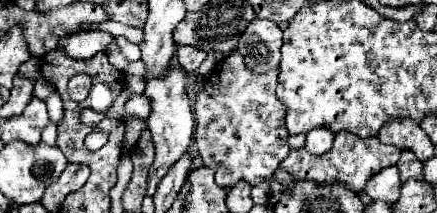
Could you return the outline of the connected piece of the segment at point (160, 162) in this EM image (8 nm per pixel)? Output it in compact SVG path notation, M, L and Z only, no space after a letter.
M181 67L165 69L165 73L161 77L151 77L145 81L145 93L143 95L151 103L151 113L147 117L147 125L149 125L149 131L153 135L153 143L155 143L155 161L153 161L151 171L149 171L147 195L155 193L157 183L165 177L169 167L187 151L187 147L191 143L193 113L191 113L191 105L189 105L189 97L187 97L187 81L189 81L189 75Z

